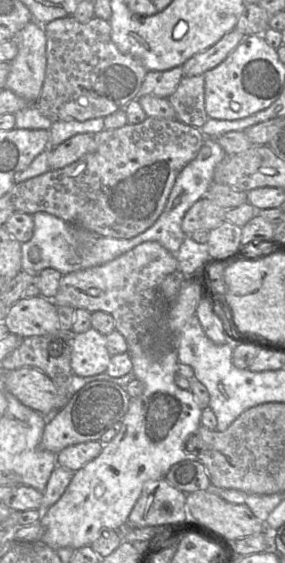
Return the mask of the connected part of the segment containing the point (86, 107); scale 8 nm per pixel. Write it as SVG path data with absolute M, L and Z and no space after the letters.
M67 16L55 19L42 26L46 35L46 72L40 97L36 102L36 107L39 109L42 115L49 118L52 122L72 120L83 122L98 117L105 118L106 116L116 112L119 109L124 109L124 107L130 101L135 99L138 100L139 91L148 70L138 59L119 51L117 46L112 41L111 25L109 21L98 17L93 17L87 23L80 23L73 16Z

